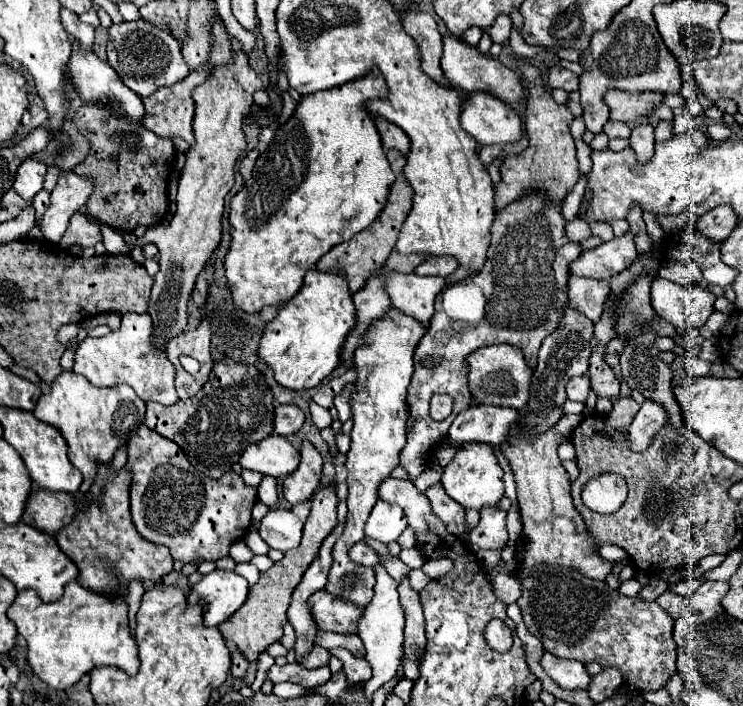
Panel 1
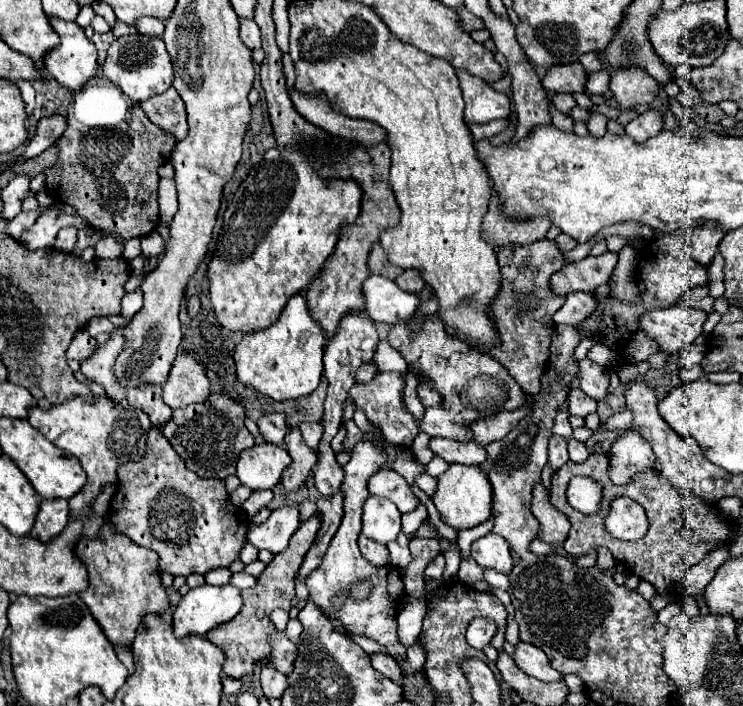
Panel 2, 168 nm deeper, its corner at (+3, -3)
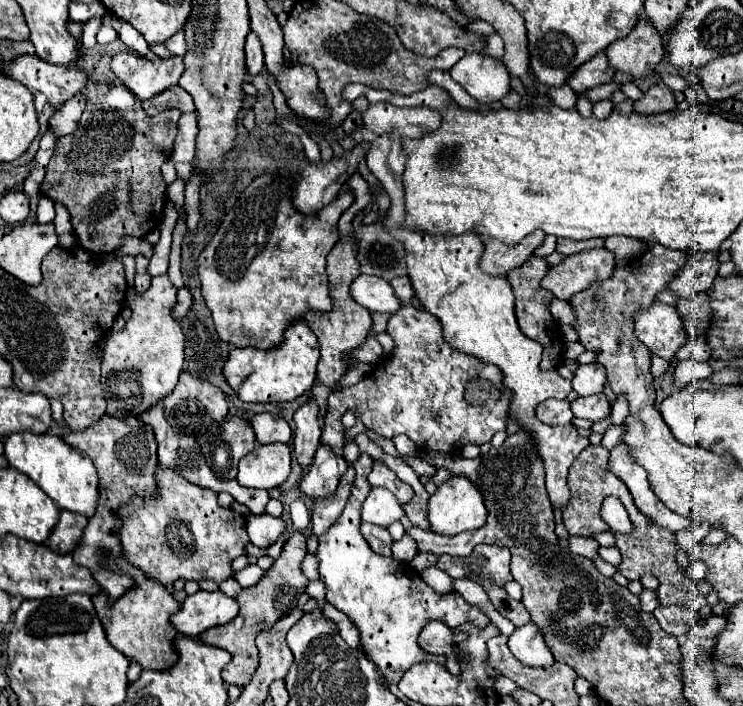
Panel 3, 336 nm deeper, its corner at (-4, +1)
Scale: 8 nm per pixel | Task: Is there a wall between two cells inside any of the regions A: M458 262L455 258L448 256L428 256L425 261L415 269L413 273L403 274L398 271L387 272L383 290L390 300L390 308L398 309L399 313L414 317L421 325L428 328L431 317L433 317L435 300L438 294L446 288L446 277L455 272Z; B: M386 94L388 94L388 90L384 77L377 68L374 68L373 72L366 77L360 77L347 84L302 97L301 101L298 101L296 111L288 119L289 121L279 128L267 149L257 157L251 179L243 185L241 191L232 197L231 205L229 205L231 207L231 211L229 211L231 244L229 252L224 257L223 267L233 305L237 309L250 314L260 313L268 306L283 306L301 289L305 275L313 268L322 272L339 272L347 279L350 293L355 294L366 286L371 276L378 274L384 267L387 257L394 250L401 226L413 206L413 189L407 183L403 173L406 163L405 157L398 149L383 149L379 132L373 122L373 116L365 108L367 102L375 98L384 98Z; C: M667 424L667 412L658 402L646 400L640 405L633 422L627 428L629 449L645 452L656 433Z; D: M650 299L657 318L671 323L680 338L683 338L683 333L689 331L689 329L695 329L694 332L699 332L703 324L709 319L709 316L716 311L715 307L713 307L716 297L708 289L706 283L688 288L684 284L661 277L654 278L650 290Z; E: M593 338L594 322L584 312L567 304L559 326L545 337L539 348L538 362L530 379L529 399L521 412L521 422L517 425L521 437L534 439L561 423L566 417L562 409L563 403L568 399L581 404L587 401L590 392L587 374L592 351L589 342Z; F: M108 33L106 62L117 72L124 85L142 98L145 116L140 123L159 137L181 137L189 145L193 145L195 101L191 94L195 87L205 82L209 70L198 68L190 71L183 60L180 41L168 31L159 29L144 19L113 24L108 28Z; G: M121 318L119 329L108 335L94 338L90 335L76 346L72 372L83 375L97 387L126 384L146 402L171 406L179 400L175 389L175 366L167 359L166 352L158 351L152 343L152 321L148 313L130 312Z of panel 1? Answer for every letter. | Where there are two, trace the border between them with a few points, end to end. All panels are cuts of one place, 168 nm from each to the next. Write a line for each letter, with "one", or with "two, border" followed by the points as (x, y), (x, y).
A: two, border (413, 272), (420, 275), (442, 276), (444, 278)
B: two, border (386, 150), (394, 179), (384, 205), (370, 225), (335, 244), (315, 264), (316, 267)
C: one
D: one
E: two, border (586, 375), (573, 376), (566, 383), (565, 393), (568, 398)
F: two, border (190, 71), (174, 84), (159, 87), (147, 97), (142, 98)
G: one

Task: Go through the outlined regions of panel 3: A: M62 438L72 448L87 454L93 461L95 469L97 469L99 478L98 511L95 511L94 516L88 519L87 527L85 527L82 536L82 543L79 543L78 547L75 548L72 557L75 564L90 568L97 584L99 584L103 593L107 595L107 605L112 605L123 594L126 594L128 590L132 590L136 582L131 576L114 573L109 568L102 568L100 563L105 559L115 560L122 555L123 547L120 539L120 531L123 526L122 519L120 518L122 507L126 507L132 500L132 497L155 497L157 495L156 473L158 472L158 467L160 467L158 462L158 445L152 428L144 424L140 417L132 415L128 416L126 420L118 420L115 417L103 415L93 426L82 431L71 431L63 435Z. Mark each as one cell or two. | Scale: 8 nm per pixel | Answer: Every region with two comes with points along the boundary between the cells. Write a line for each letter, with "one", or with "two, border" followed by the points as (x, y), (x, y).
A: one

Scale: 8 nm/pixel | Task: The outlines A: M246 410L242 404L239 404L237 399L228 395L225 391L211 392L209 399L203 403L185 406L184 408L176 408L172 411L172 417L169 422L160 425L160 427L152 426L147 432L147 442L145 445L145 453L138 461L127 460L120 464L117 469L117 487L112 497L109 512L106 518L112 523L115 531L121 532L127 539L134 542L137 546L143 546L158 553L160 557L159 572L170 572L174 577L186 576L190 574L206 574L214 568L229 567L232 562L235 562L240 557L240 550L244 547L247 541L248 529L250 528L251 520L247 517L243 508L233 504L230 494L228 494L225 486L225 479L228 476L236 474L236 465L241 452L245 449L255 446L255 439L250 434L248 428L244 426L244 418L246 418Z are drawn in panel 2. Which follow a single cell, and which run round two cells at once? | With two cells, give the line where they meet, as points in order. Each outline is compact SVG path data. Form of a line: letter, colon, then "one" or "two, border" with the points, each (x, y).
A: two, border (159, 427), (159, 431), (189, 469), (202, 477), (224, 479)

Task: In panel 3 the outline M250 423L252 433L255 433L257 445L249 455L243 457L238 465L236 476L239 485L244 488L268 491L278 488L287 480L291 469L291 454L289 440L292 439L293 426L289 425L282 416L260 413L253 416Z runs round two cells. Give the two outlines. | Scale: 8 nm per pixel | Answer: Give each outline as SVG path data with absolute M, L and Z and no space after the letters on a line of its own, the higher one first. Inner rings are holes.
M260 413L253 416L250 423L252 433L255 433L257 444L266 445L276 442L288 444L292 439L293 426L282 416Z
M257 444L239 462L236 479L244 488L268 491L281 486L287 480L290 470L289 444Z

